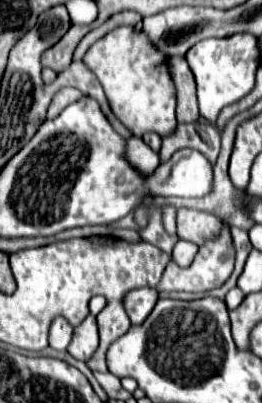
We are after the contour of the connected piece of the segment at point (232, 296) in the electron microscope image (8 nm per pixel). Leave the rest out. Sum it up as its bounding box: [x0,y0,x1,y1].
[225,287,245,311]

